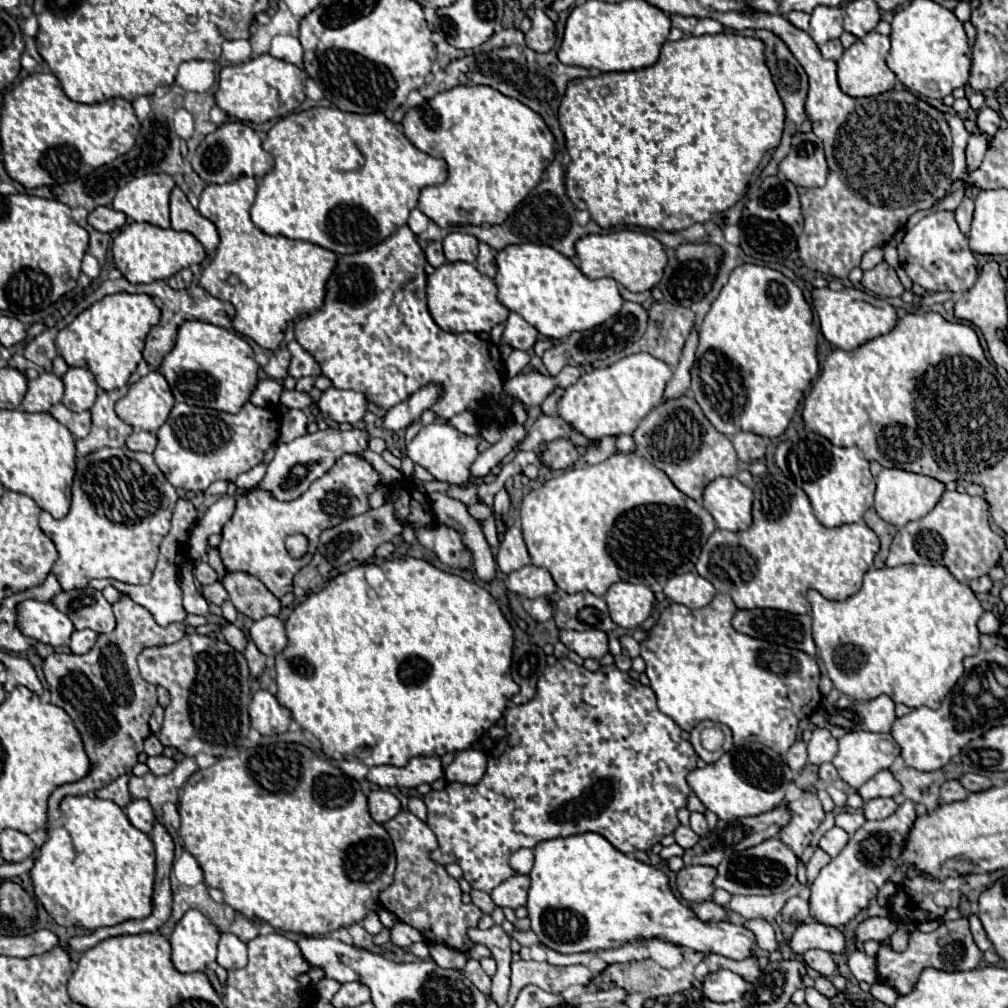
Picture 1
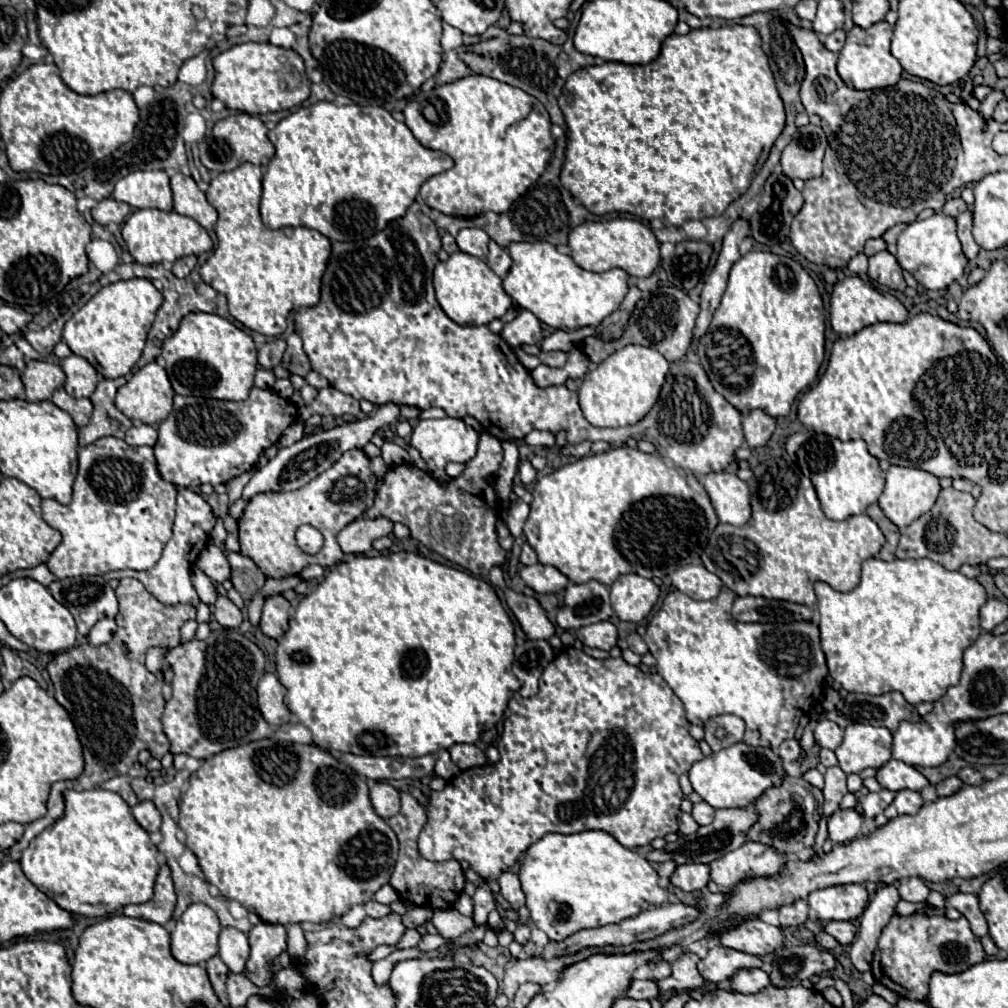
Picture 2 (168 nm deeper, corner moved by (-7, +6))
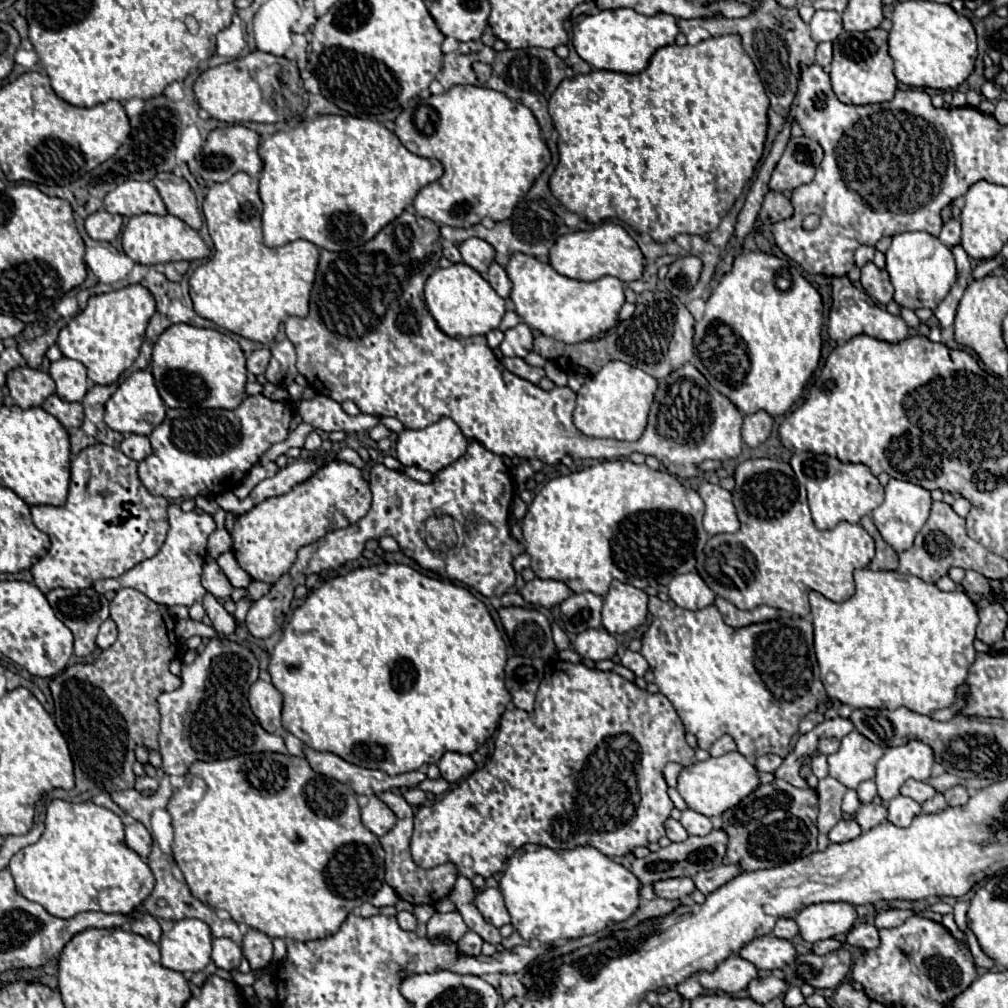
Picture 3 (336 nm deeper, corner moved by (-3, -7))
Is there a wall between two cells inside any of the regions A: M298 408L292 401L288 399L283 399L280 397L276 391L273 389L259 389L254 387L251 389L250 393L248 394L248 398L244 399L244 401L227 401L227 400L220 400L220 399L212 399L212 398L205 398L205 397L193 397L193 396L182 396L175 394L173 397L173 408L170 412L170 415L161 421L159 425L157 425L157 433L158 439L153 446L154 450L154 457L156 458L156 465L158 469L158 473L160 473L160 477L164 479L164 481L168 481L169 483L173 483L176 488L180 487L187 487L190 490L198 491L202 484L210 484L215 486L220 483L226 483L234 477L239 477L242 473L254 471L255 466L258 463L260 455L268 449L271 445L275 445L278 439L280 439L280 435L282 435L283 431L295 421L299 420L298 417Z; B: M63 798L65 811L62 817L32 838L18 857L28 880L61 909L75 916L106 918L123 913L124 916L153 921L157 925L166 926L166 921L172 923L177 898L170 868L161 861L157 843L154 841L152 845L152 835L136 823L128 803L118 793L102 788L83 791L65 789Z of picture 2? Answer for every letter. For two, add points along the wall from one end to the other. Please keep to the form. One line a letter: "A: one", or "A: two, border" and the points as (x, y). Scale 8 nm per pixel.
A: one
B: two, border (160, 860), (152, 896), (144, 902), (127, 904), (122, 912)

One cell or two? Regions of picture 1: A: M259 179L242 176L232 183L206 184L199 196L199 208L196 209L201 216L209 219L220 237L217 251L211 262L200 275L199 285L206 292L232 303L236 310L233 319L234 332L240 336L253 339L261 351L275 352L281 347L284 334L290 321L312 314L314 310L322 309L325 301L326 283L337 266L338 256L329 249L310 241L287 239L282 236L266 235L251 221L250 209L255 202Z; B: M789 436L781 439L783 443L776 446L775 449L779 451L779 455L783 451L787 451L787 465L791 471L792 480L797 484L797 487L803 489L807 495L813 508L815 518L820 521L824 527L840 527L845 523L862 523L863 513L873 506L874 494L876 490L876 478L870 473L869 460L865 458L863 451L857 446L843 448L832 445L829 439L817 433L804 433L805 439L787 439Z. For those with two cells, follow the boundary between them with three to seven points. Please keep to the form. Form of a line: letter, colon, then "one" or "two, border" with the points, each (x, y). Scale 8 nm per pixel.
A: one
B: one

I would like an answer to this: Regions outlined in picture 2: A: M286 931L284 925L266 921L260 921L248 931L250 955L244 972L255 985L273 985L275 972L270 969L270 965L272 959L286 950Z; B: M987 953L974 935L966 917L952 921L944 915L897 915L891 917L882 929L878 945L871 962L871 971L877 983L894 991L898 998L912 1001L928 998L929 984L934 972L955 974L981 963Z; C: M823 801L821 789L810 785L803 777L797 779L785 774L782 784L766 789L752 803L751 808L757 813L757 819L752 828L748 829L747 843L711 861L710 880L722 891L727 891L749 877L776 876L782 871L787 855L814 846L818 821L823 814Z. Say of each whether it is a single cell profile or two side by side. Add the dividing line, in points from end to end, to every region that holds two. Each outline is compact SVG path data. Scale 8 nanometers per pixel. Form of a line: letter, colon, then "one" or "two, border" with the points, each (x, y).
A: one
B: one
C: two, border (747, 841), (754, 840), (767, 844), (786, 856)

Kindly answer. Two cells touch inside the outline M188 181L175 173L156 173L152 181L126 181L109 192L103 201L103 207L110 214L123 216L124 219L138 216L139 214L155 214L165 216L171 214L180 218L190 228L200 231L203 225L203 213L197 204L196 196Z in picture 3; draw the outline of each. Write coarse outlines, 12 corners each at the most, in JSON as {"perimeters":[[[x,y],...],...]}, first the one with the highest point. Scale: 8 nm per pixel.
{"perimeters":[[[174,172],[152,183],[167,214],[200,231],[204,217],[188,181]],[[152,181],[120,183],[103,207],[124,219],[167,214]]]}

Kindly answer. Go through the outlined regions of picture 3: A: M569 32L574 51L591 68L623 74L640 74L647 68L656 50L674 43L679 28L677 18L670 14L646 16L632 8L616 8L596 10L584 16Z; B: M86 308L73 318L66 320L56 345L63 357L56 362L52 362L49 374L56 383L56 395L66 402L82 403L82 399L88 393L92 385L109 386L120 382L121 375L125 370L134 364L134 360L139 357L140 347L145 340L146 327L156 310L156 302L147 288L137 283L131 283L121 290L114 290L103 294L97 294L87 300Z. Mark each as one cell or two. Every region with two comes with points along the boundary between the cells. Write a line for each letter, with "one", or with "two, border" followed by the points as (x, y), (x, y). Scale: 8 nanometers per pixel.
A: one
B: two, border (63, 357), (77, 359), (86, 368), (87, 377), (92, 384)

